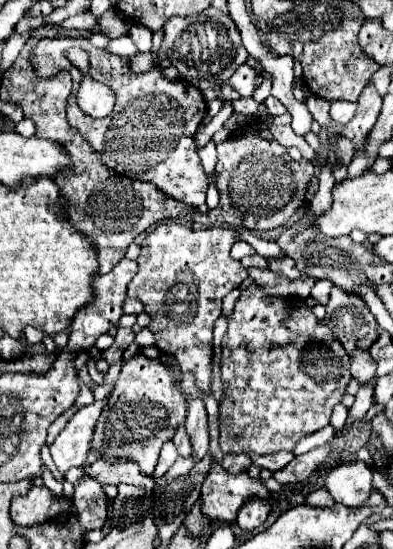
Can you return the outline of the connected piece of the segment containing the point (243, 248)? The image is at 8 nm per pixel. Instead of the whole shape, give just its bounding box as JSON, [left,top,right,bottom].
[230,241,255,261]

